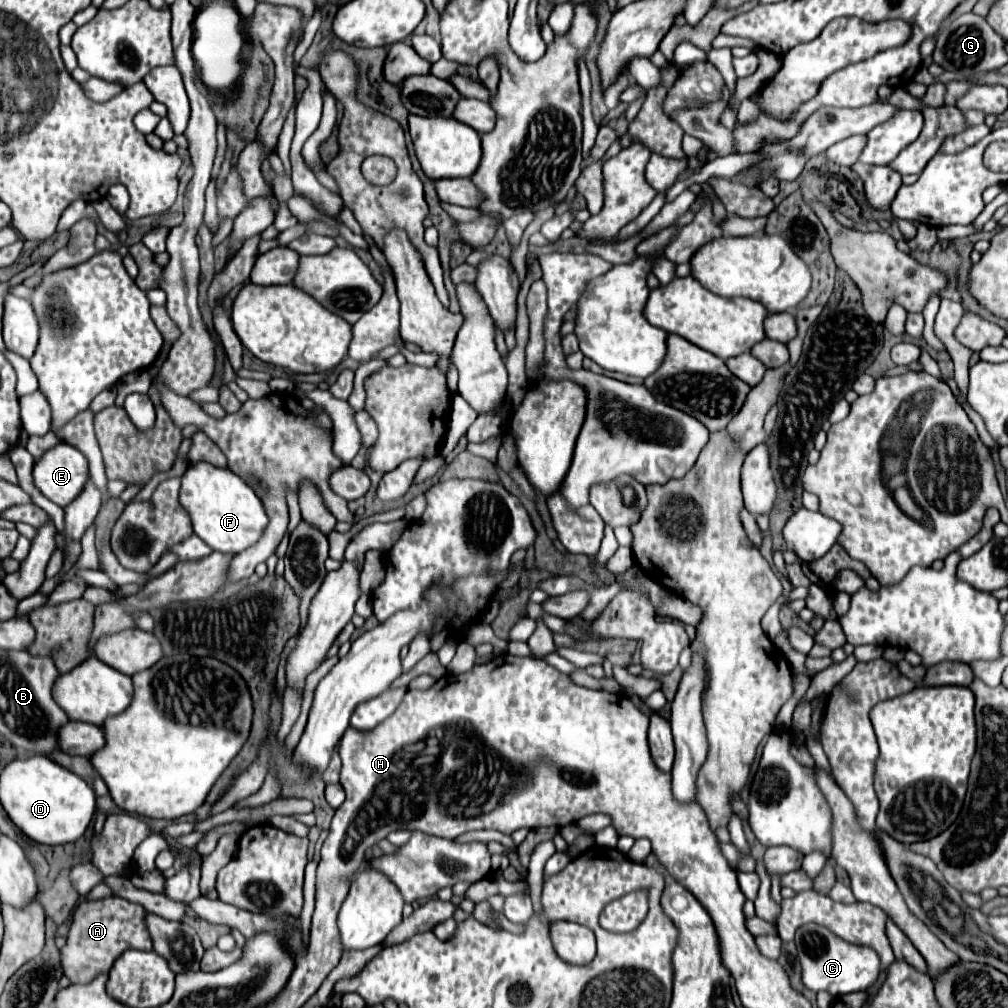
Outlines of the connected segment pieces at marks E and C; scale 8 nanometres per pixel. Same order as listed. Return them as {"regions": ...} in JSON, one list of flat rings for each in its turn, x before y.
{"regions":[[[59,442,47,450,33,468,35,486,57,506,71,504,89,480,87,458,71,444]],[[817,924,801,926,795,934,795,944,799,950,799,962,801,962,801,980,803,986,813,992,829,992,831,996,843,996,849,992,859,992,871,986,879,976,879,956,875,950,865,946,853,946,835,934,831,934,827,928]]]}

